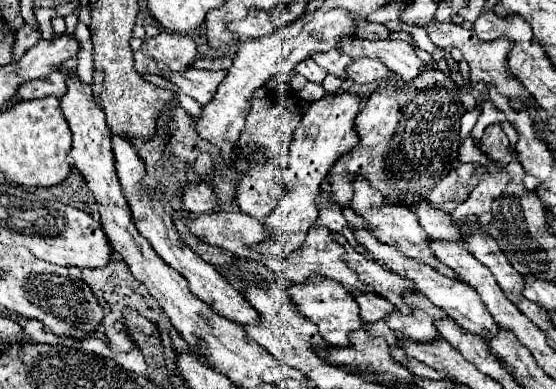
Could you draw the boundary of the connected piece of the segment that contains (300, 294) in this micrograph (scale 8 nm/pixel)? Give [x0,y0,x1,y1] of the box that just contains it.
[288,274,362,346]

